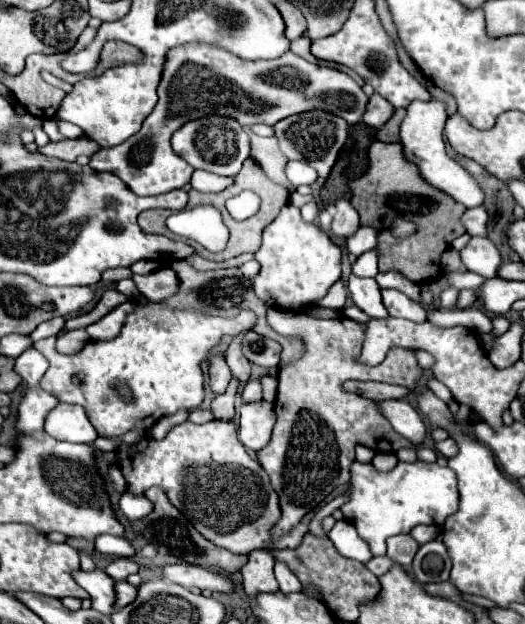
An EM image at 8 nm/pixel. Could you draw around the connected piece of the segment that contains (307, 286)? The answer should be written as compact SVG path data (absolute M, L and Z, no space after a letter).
M291 203L263 229L263 243L255 259L261 263L259 275L253 279L257 297L265 303L273 299L279 307L291 311L299 311L325 297L329 287L341 277L341 247L315 223L307 223Z

